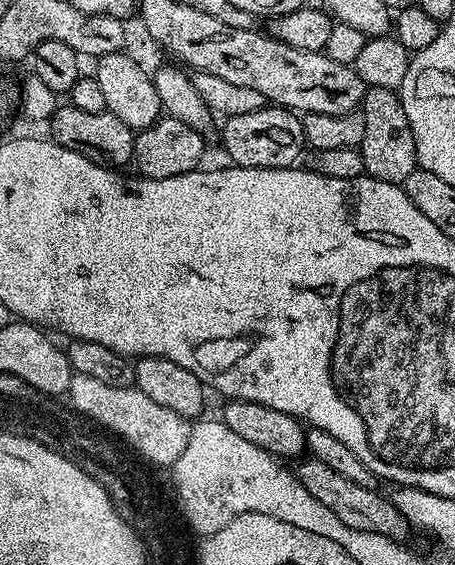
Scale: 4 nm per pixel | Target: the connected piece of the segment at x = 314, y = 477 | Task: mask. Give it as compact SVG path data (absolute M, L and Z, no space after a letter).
M312 456L299 460L297 465L296 480L301 483L302 489L308 491L308 495L312 495L316 503L324 503L324 507L328 507L328 511L332 511L332 515L336 515L340 523L356 531L373 532L395 539L405 538L402 536L408 532L406 516L394 506L393 500L387 494L385 497L378 489L360 487L345 475L336 475L332 467L327 467L326 464L320 463L320 459Z

